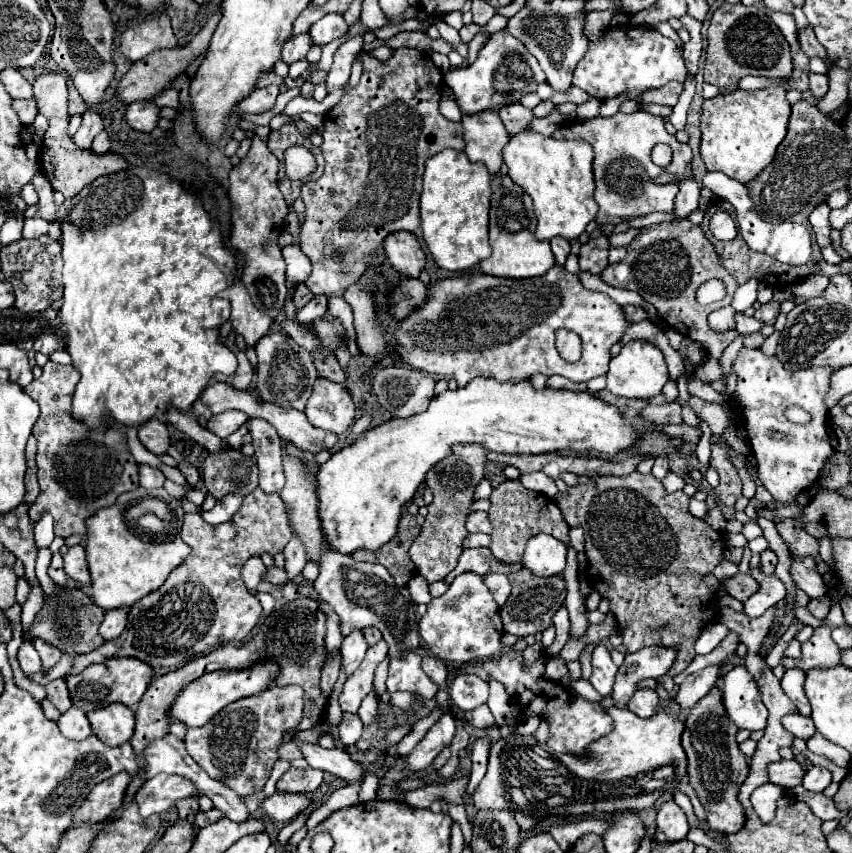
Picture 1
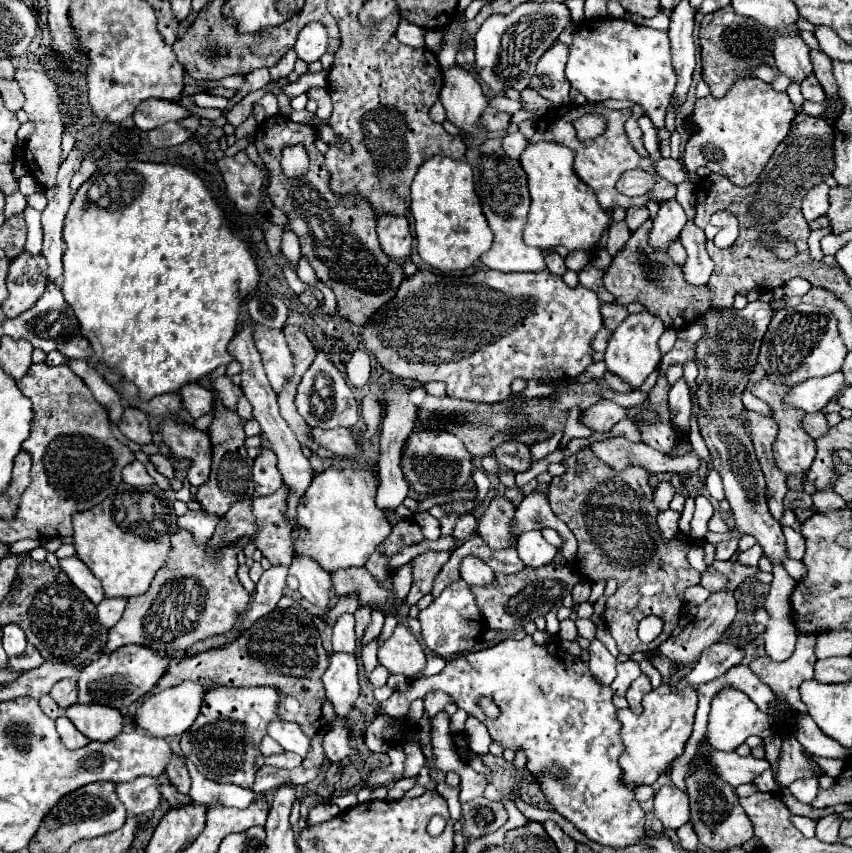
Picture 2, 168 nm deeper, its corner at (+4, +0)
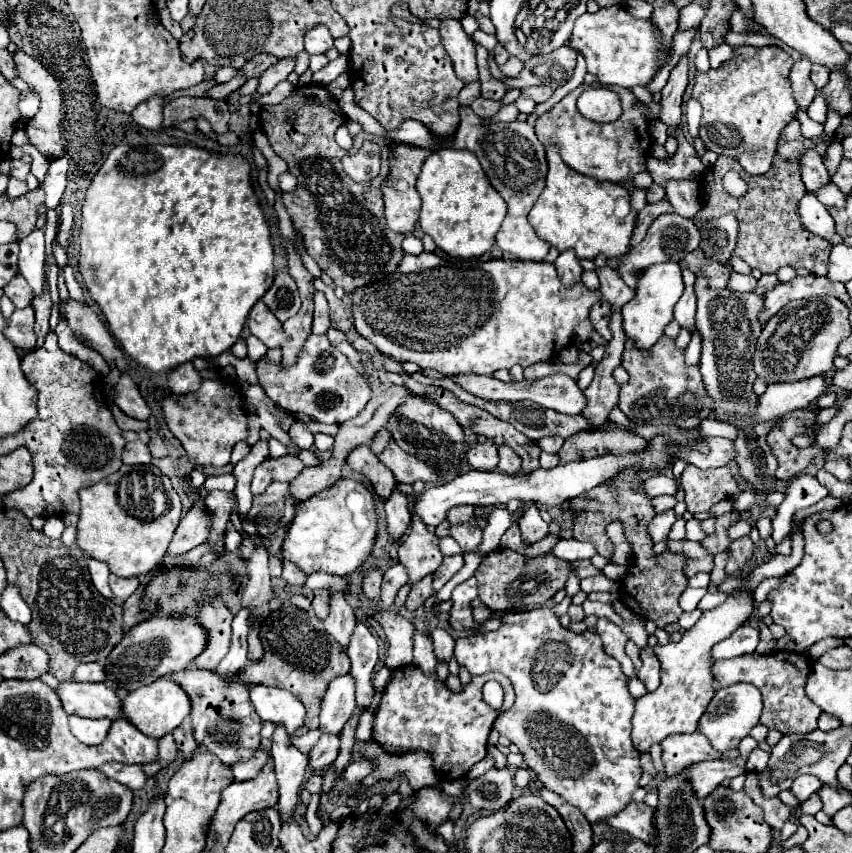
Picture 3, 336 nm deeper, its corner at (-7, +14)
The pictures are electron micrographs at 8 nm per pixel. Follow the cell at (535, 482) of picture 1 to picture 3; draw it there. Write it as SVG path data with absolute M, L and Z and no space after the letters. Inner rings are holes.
M502 446L502 448L498 450L498 454L500 454L498 468L500 468L502 472L506 472L506 474L518 474L518 472L520 472L520 468L522 468L520 456L518 456L514 450L510 450L508 446Z

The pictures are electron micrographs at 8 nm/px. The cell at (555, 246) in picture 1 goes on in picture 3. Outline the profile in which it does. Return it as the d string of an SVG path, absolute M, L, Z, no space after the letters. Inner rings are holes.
M564 250L564 252L560 252L560 256L556 258L554 266L556 266L556 270L558 270L560 280L562 280L566 286L572 286L572 284L580 282L582 266L580 266L576 254L572 254L572 250Z

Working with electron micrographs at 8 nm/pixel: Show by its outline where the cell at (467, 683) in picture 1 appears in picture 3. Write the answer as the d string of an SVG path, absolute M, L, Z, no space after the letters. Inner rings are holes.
M356 620L356 630L352 632L348 656L352 662L350 674L356 678L356 704L368 708L375 695L372 677L379 661L379 645L377 638L360 620Z

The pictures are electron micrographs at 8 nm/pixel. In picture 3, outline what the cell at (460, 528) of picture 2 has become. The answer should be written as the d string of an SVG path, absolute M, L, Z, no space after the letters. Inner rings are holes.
M456 506L448 512L448 520L452 524L464 524L464 522L470 522L474 520L474 506Z

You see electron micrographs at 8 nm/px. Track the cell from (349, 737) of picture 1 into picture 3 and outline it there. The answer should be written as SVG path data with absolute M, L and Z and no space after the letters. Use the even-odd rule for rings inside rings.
M322 734L318 744L310 752L310 766L314 770L326 770L328 766L334 764L336 756L340 750L340 734Z

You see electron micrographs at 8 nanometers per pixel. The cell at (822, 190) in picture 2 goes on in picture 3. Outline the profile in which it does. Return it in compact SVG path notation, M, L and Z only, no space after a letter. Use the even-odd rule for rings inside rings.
M816 150L804 152L800 164L802 164L802 182L810 194L816 194L822 186L830 184L830 174L822 162L822 156Z

